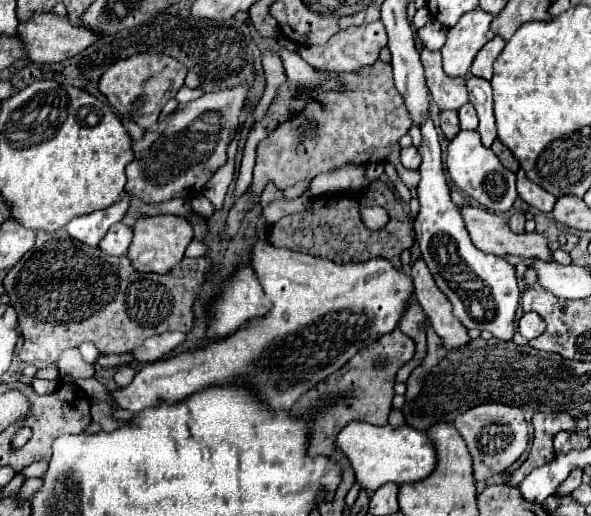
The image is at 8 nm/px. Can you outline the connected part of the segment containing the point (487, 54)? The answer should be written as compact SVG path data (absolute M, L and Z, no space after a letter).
M493 37L475 57L473 65L471 65L471 77L481 77L481 79L491 79L493 75L493 61L497 59L497 55L503 51L505 47L505 39L503 37Z

